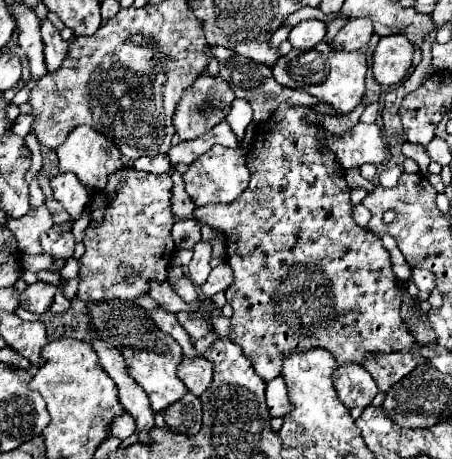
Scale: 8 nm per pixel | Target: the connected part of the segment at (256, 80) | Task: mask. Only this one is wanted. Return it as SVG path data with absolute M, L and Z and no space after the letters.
M212 47L212 57L220 61L220 75L224 75L224 81L230 83L232 87L236 87L236 97L244 97L252 109L254 109L254 123L264 123L268 121L276 109L282 105L282 103L288 103L288 105L304 105L304 107L314 107L318 103L324 103L322 99L316 99L304 91L294 91L290 87L284 87L280 83L276 83L272 71L262 65L262 63L254 63L252 59L244 59L240 55L236 55L236 51L228 49L228 47Z

